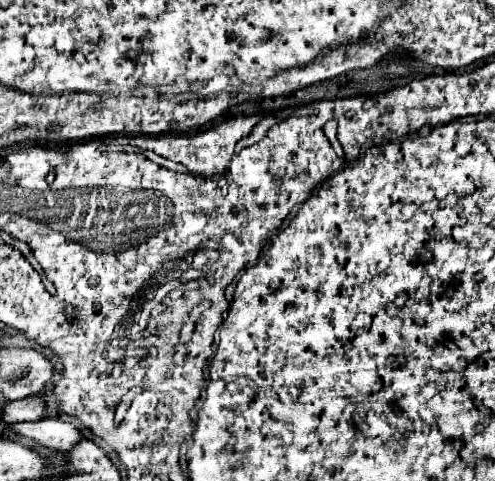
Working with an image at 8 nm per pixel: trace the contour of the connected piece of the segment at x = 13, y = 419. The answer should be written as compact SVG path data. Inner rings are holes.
M34 395L26 397L22 401L10 401L2 409L2 421L4 423L18 423L18 421L38 421L44 417L44 397Z

